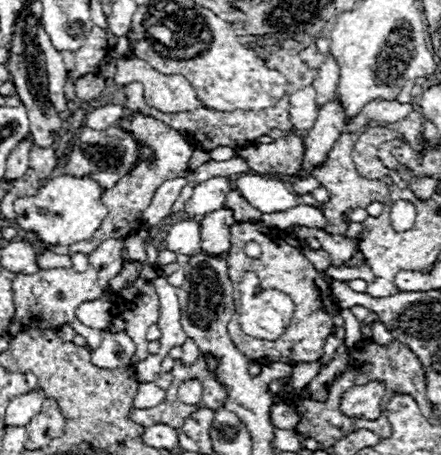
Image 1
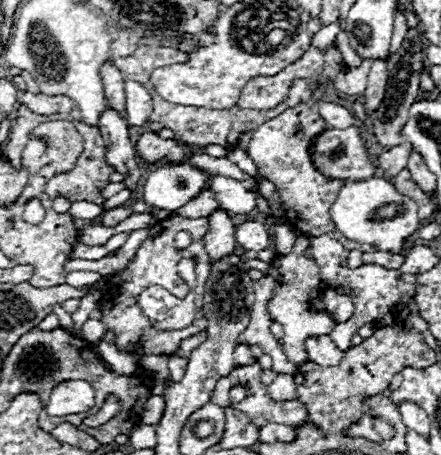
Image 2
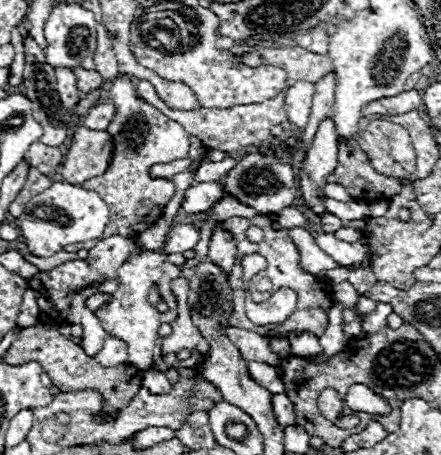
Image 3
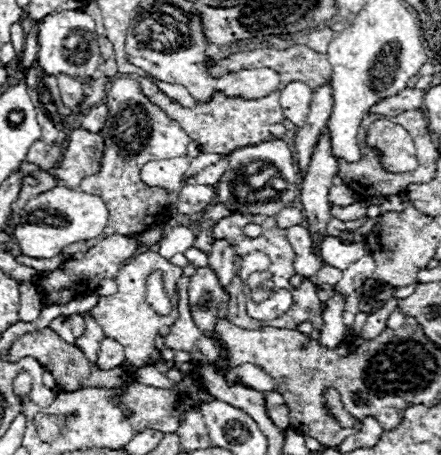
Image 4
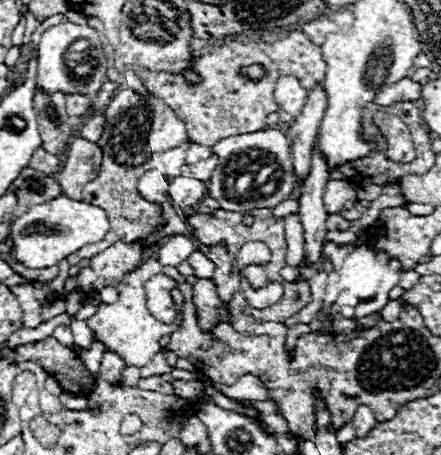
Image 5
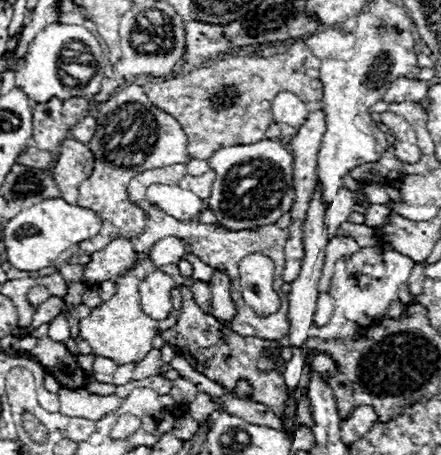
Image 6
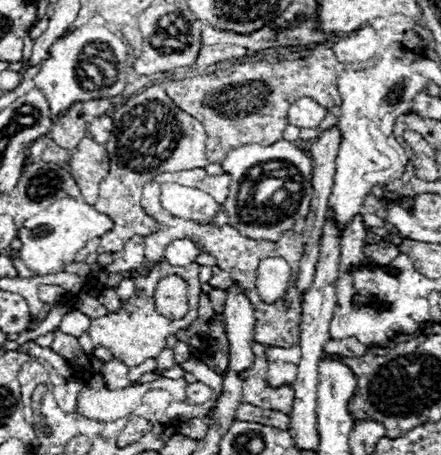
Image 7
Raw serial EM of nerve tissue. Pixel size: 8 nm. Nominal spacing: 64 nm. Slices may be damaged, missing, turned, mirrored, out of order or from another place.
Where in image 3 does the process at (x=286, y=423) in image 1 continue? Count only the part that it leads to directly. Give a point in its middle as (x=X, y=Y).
(x=284, y=411)

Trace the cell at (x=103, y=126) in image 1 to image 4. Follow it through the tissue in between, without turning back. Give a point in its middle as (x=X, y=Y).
(x=94, y=121)

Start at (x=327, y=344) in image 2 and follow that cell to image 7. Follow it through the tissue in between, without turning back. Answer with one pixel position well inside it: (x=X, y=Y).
(x=115, y=375)

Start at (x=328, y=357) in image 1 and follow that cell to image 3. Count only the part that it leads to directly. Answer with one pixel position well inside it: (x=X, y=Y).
(x=355, y=329)

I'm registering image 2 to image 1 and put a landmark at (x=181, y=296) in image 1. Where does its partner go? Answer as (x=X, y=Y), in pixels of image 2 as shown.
(x=251, y=292)

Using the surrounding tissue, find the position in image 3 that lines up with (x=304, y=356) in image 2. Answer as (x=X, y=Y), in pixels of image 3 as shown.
(x=136, y=356)

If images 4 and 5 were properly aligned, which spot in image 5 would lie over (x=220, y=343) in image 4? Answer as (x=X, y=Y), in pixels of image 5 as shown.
(x=223, y=351)

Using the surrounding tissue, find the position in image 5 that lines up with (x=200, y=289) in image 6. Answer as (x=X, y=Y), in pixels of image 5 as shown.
(x=204, y=291)

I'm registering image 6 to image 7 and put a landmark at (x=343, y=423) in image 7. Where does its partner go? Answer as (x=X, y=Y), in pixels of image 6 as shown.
(x=332, y=405)

